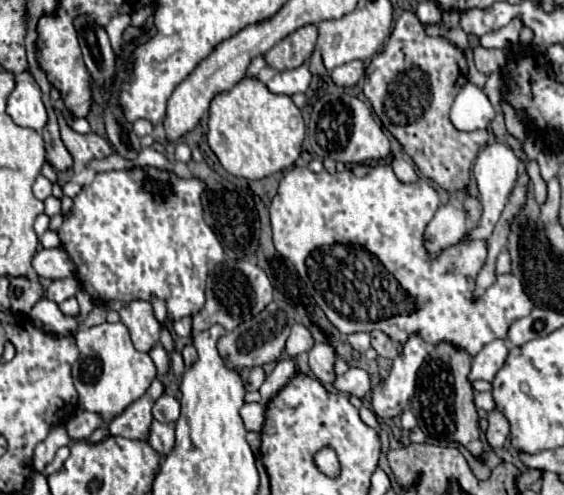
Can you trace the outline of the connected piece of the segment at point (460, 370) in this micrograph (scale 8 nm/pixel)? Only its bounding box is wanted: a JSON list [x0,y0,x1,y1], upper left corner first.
[412,341,482,457]

